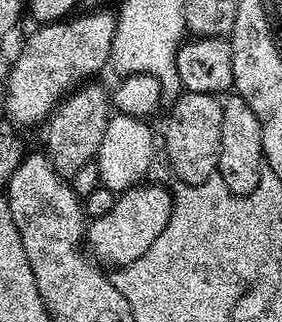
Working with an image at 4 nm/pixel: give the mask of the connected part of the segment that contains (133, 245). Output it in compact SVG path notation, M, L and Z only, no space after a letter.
M141 186L130 187L112 203L108 212L96 216L87 228L87 238L99 256L104 256L114 266L126 266L141 258L157 234L165 226L171 213L172 197L165 191L159 192Z

